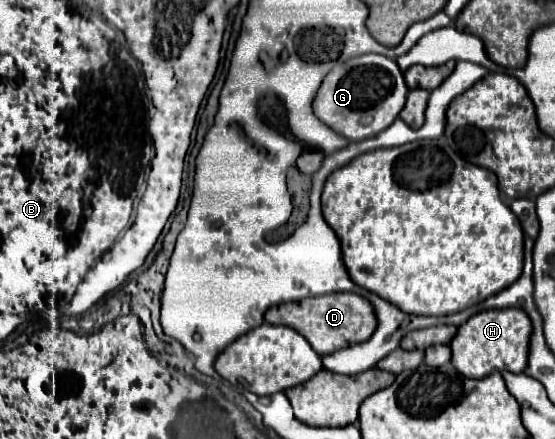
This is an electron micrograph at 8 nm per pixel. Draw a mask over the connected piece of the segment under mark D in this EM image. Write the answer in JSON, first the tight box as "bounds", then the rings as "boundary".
{"bounds":[265,293,377,355],"boundary":[[[329,293],[321,297],[307,297],[301,301],[279,303],[265,313],[265,321],[271,325],[293,327],[295,331],[305,335],[305,339],[319,355],[327,355],[337,349],[367,341],[377,327],[377,315],[373,305],[355,293]]]}

